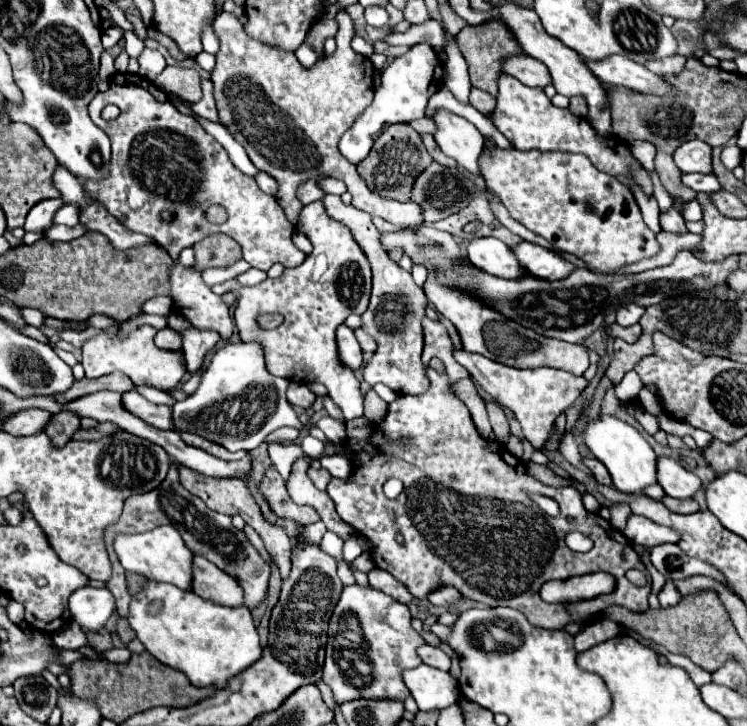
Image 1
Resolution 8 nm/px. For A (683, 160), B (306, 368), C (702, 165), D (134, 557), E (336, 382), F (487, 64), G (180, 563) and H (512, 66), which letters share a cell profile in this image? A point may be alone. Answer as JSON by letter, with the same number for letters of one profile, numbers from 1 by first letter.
{"A":1,"B":2,"C":1,"D":3,"E":2,"F":4,"G":3,"H":5}

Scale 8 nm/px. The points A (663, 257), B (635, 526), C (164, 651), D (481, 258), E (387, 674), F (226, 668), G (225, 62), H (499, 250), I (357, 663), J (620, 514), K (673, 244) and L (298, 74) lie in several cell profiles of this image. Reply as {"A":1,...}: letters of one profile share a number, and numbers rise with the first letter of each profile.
{"A":1,"B":2,"C":3,"D":4,"E":5,"F":3,"G":6,"H":4,"I":5,"J":7,"K":1,"L":6}

